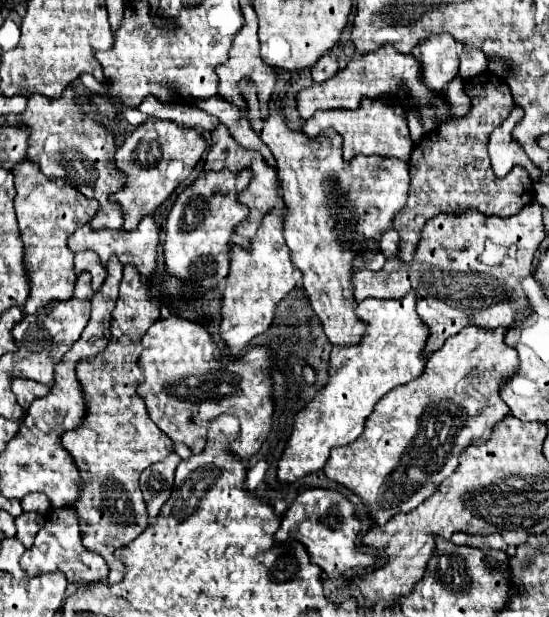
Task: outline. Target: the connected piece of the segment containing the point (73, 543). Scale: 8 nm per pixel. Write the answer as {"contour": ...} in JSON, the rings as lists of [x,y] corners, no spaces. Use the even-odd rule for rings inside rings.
{"contour":[[[61,507],[61,509],[53,509],[47,515],[45,525],[41,527],[41,531],[35,537],[35,543],[31,549],[27,549],[21,557],[21,567],[29,573],[29,575],[41,575],[41,573],[53,573],[53,571],[61,571],[65,573],[65,577],[71,583],[77,581],[85,581],[85,583],[95,583],[95,581],[105,581],[109,567],[105,563],[105,559],[95,553],[89,551],[83,543],[81,543],[81,529],[79,529],[79,517],[77,511],[73,507]]]}

